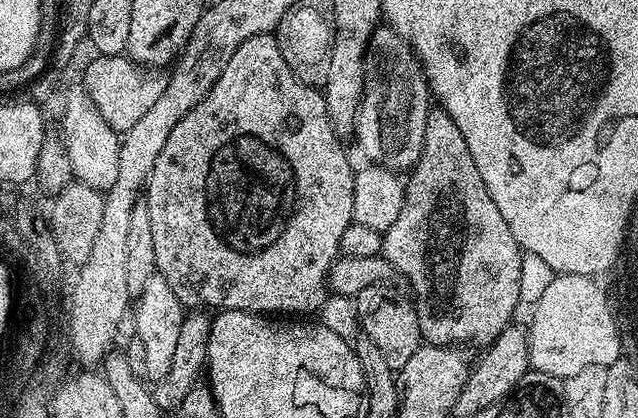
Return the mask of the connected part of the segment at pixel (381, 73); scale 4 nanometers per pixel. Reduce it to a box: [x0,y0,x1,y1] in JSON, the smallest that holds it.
[355,25,431,173]

